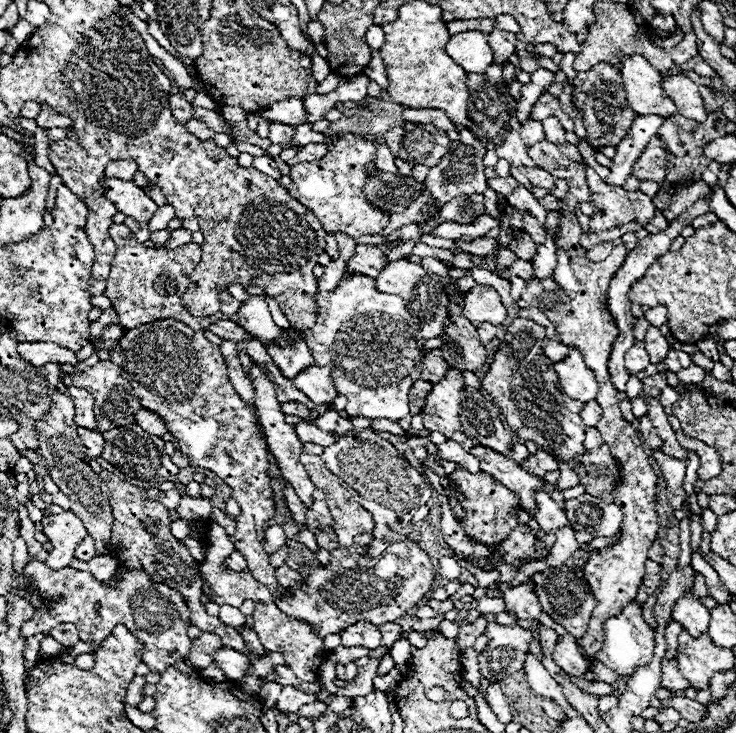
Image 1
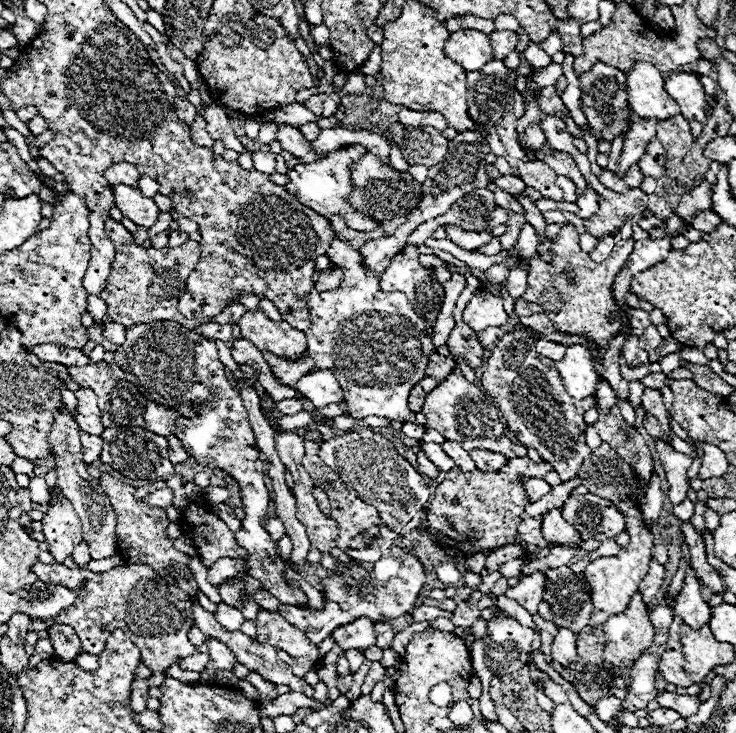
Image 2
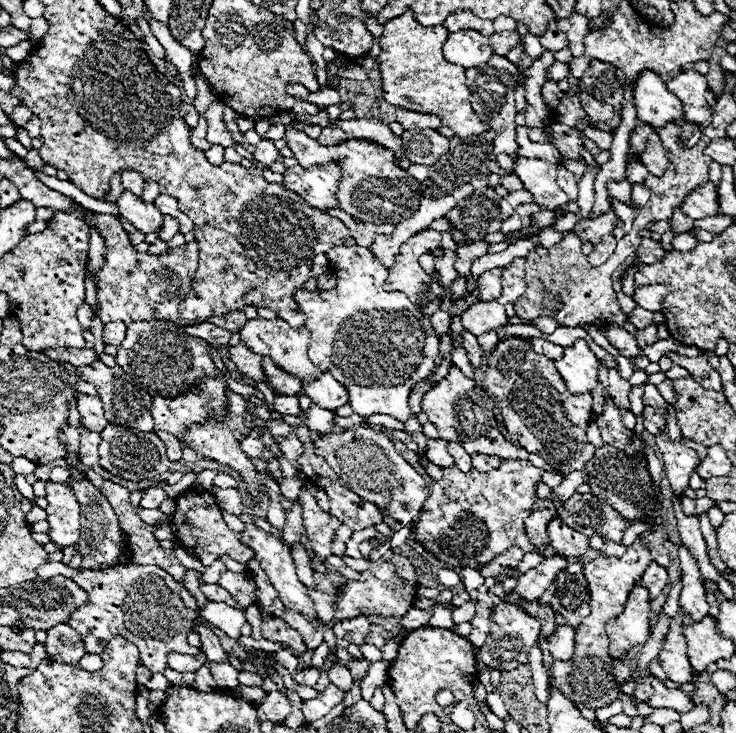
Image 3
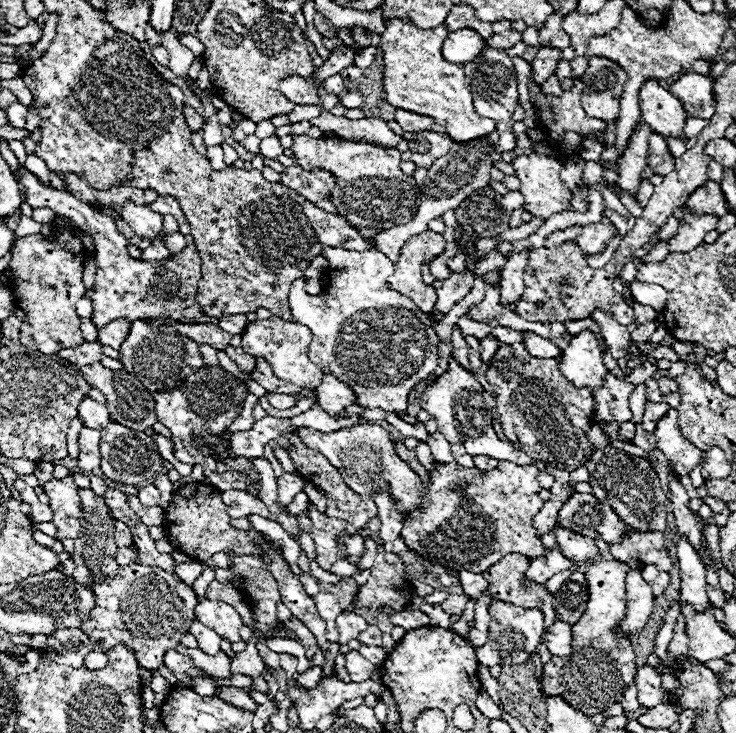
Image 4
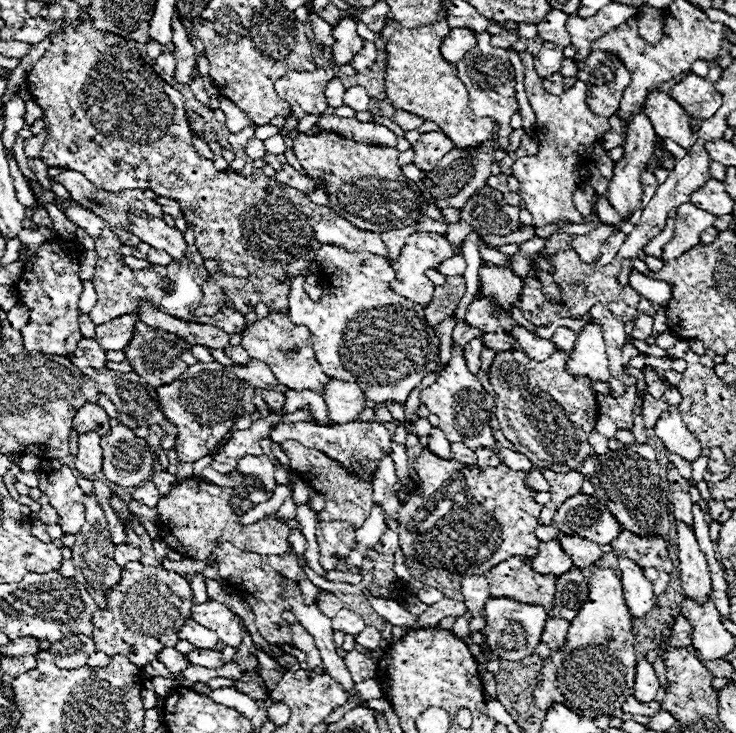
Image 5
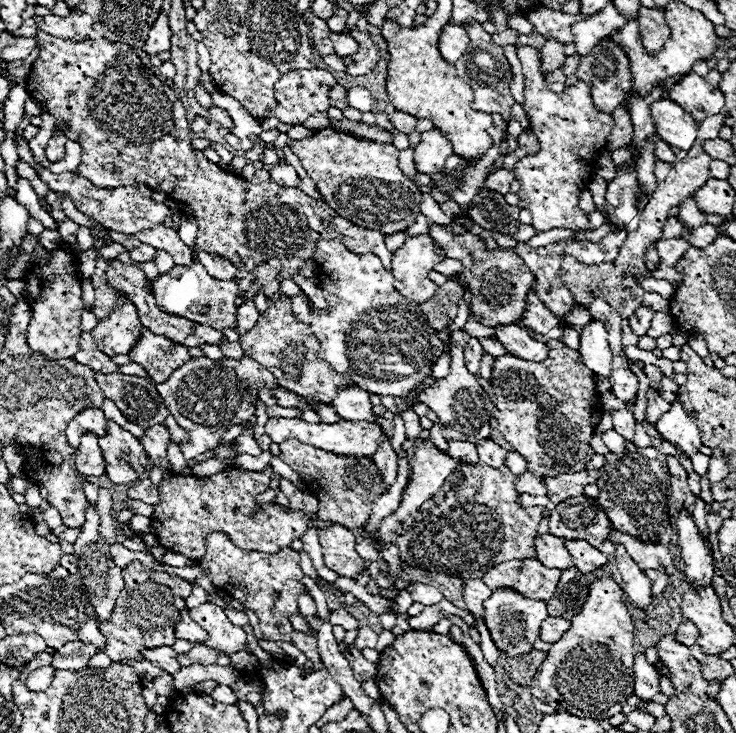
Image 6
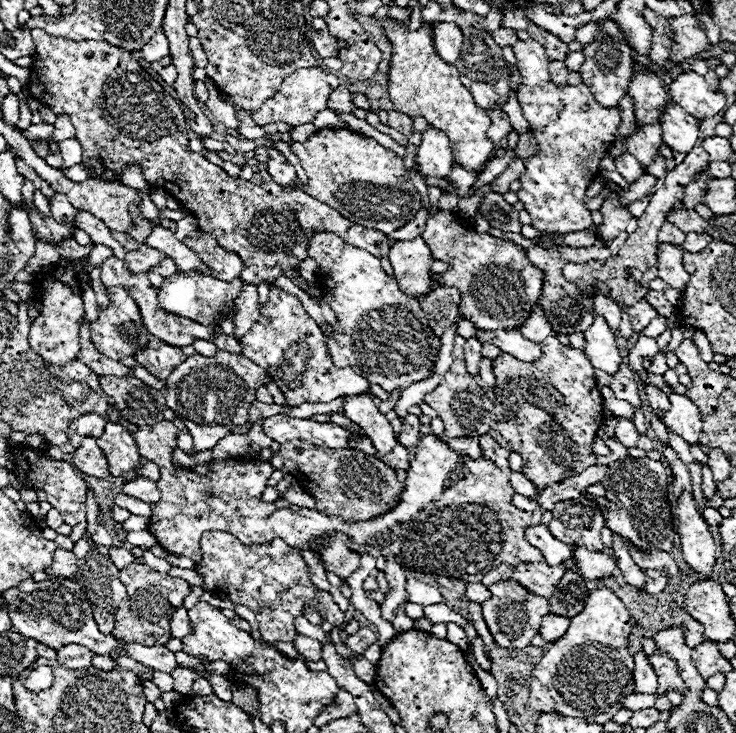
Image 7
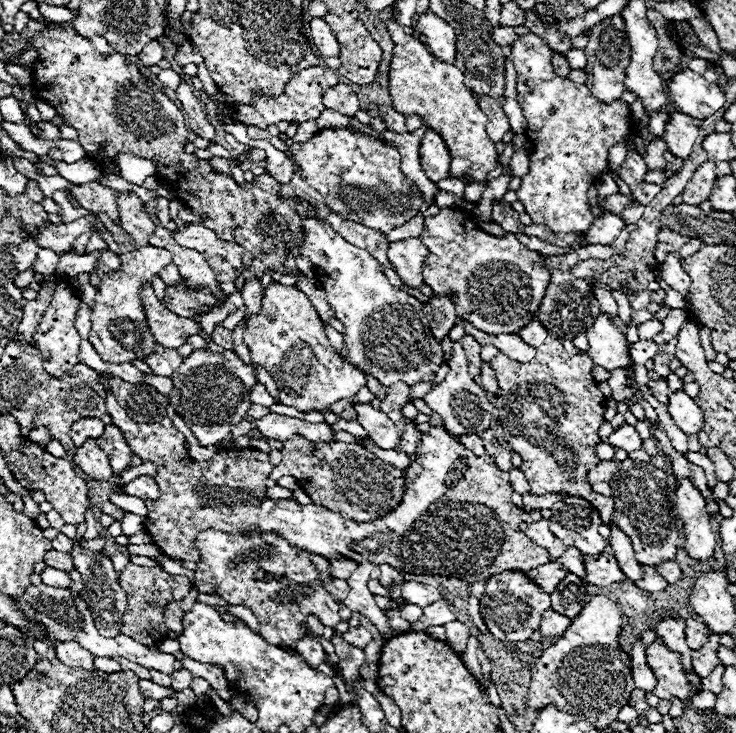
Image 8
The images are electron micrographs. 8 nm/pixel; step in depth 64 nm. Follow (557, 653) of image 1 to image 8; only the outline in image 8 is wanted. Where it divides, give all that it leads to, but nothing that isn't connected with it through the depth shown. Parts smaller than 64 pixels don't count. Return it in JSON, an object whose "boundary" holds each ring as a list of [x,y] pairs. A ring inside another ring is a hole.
{"boundary":[[[546,610],[542,614],[542,624],[540,624],[540,634],[544,638],[556,638],[562,636],[562,632],[570,626],[570,618],[554,612],[554,610]]]}

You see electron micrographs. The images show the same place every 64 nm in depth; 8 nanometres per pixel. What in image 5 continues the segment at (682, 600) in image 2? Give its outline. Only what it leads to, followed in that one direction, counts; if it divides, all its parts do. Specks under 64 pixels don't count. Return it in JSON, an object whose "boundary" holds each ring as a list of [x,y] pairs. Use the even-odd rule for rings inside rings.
{"boundary":[[[678,522],[678,560],[684,596],[698,604],[704,604],[712,590],[706,558],[700,552],[694,532],[682,522]]]}

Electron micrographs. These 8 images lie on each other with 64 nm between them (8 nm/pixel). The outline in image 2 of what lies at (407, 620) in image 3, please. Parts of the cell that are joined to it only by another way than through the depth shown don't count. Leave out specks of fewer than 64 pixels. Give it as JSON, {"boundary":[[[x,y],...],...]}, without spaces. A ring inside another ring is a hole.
{"boundary":[[[418,606],[412,610],[412,622],[422,622],[422,620],[434,620],[438,617],[446,617],[451,619],[452,612],[438,610],[438,608],[432,608],[432,606]]]}

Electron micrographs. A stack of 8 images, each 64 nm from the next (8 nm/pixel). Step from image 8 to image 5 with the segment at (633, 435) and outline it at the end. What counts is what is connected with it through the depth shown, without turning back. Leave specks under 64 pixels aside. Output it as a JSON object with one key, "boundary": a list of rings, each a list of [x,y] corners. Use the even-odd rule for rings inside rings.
{"boundary":[[[628,386],[622,396],[612,394],[612,400],[598,400],[598,412],[606,414],[618,428],[632,428],[632,406],[636,398],[636,388]]]}

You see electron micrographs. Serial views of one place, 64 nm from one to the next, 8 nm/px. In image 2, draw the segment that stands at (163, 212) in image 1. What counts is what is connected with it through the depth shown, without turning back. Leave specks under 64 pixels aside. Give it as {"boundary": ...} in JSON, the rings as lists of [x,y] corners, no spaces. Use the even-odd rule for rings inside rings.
{"boundary":[[[160,212],[160,216],[158,216],[158,220],[156,220],[156,224],[148,230],[148,234],[150,234],[150,238],[152,236],[156,236],[158,232],[162,232],[162,230],[166,230],[168,226],[170,226],[170,222],[172,222],[172,214],[170,212]]]}

